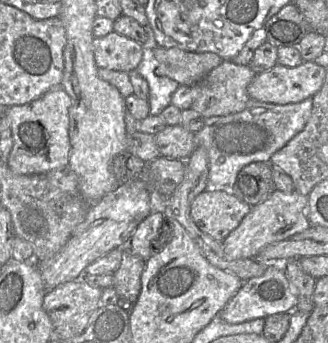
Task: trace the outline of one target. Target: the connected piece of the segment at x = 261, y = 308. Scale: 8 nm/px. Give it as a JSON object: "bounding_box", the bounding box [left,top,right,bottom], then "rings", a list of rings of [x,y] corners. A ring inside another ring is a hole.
{"bounding_box":[219,263,297,324],"rings":[[[269,263],[264,274],[244,281],[241,288],[219,313],[229,324],[239,324],[254,319],[265,319],[278,313],[288,313],[295,310],[297,298],[292,292],[290,283],[281,263]]]}

